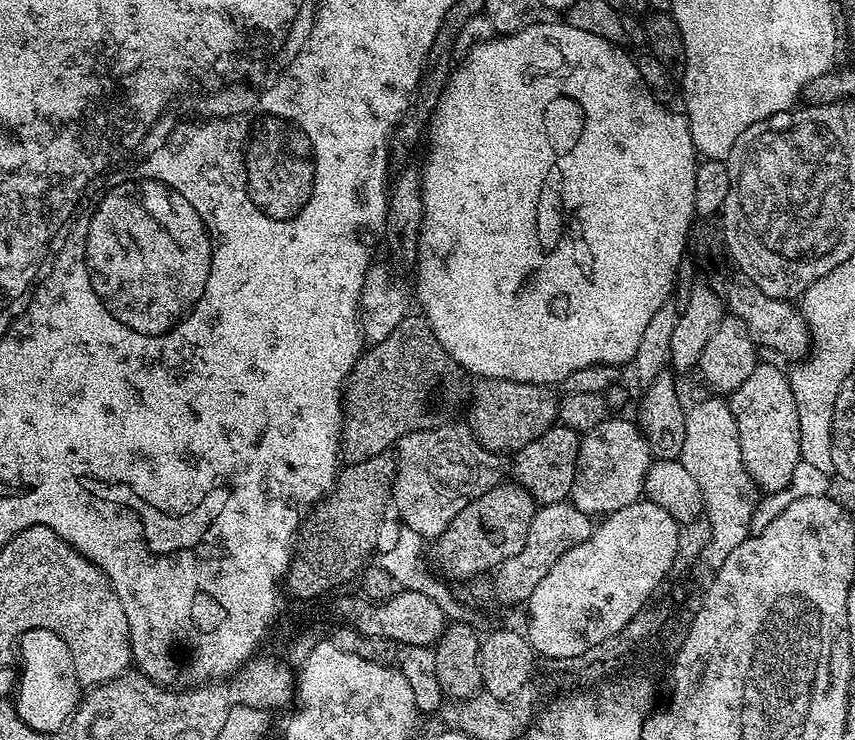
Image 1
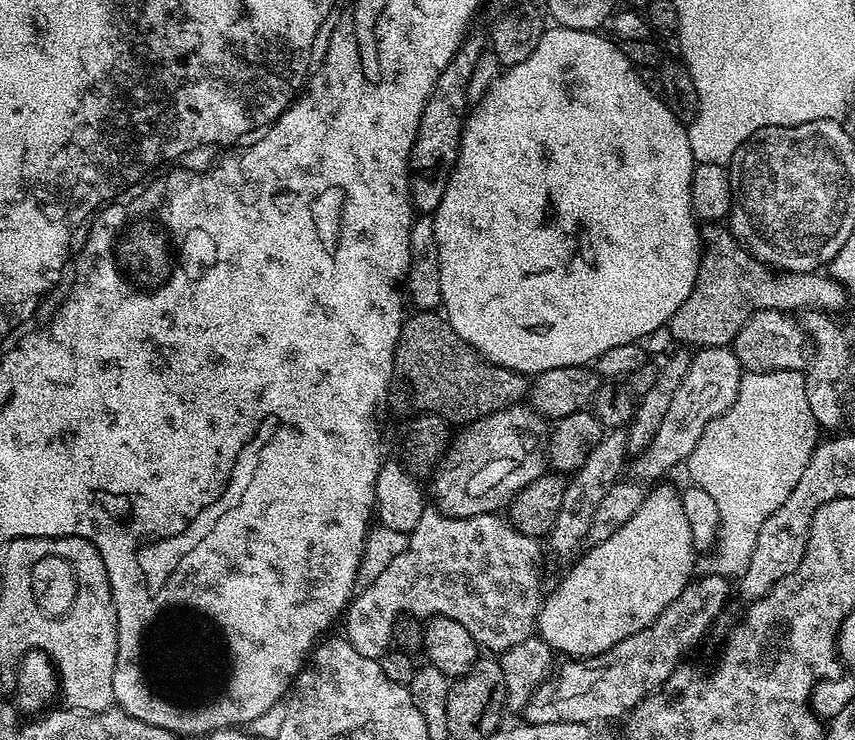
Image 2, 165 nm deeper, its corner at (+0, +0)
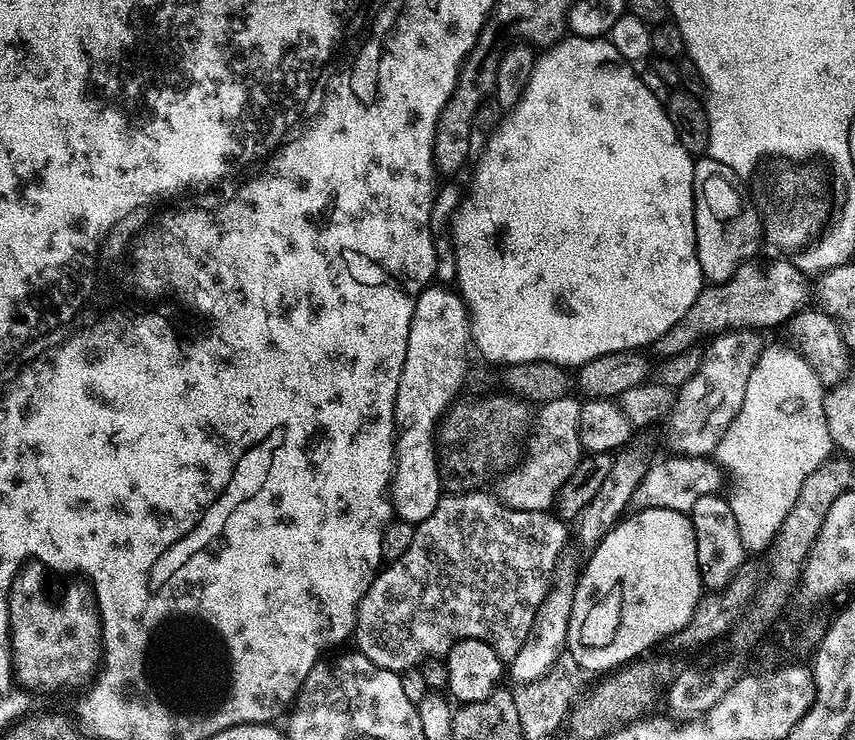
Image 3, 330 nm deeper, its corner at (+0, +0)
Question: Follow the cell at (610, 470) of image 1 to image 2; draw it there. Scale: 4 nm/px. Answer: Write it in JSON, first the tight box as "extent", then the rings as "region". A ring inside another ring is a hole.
{"extent":[630,347,742,482],"region":[[[701,347],[691,357],[686,378],[682,378],[682,386],[674,394],[674,402],[670,402],[670,410],[666,410],[666,418],[662,418],[662,426],[658,426],[658,434],[646,446],[646,450],[631,461],[630,472],[640,482],[660,482],[671,468],[676,468],[685,463],[688,455],[698,446],[698,440],[702,438],[702,430],[714,422],[738,398],[738,386],[742,375],[742,367],[739,359],[731,347],[703,348]]]}

